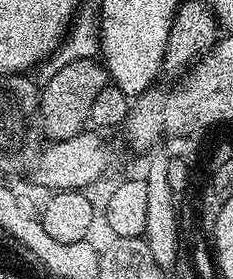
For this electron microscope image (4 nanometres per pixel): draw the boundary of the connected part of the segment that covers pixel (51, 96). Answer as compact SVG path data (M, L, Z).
M99 59L78 60L49 75L39 89L40 128L55 142L74 138L89 127L91 107L98 92L110 84L108 71Z

